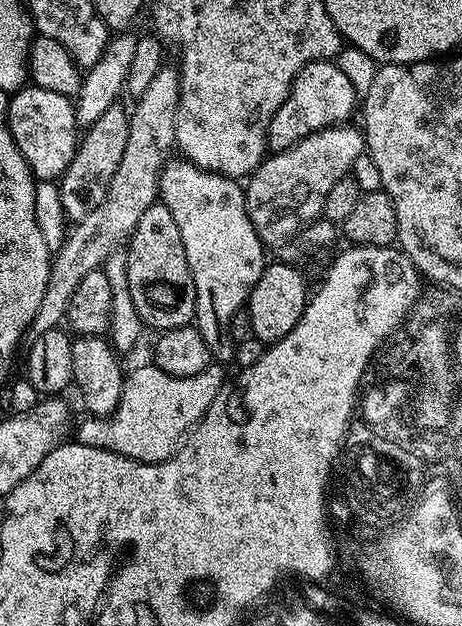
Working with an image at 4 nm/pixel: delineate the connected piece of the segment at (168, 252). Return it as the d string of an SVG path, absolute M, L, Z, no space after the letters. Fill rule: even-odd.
M161 202L149 206L131 239L125 245L129 298L137 306L137 314L148 329L166 330L191 324L195 319L195 287L193 274L189 274L189 262L185 262L185 245L177 231L177 221Z

